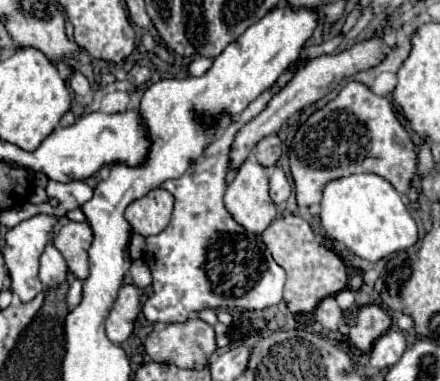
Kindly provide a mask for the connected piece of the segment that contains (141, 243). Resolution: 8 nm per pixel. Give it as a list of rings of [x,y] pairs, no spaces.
[[[133,234],[131,236],[131,244],[129,244],[131,260],[139,260],[143,256],[143,250],[145,250],[145,238],[139,236],[139,234]]]

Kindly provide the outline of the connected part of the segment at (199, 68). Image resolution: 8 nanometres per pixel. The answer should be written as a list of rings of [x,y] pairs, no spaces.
[[[199,56],[199,58],[195,58],[195,60],[189,64],[189,72],[191,72],[191,76],[201,76],[201,74],[205,74],[205,70],[209,70],[211,64],[213,64],[213,62],[211,62],[209,58]]]

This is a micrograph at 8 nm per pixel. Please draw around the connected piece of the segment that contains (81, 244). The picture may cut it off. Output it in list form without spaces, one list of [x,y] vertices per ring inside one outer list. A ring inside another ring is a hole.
[[[67,222],[59,236],[53,240],[55,248],[67,260],[67,268],[79,278],[89,278],[89,264],[87,264],[87,250],[93,242],[93,230],[85,222]]]

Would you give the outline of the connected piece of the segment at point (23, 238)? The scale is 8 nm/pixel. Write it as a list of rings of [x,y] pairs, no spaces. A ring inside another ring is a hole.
[[[39,214],[39,216],[33,216],[29,220],[23,220],[21,224],[17,224],[15,228],[11,228],[7,234],[5,234],[5,250],[3,250],[3,258],[5,258],[5,270],[7,270],[7,276],[9,276],[9,290],[21,300],[21,302],[31,302],[39,292],[43,292],[43,284],[37,276],[37,270],[39,270],[39,256],[47,244],[47,236],[53,228],[53,224],[57,222],[59,218],[55,216],[45,216],[45,214]]]

